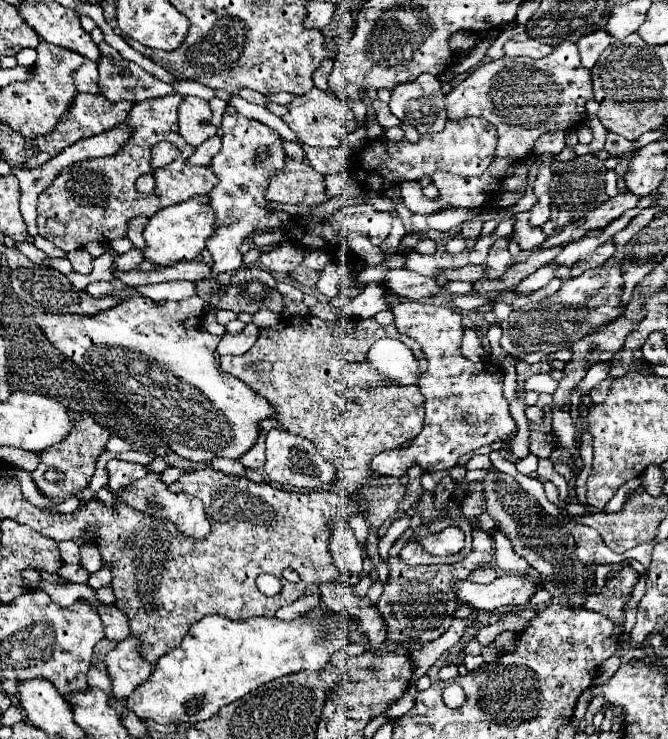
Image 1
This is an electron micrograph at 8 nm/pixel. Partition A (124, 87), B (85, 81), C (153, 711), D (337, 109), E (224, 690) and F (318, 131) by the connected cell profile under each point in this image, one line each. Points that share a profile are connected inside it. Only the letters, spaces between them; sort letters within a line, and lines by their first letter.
A
B
C E
D F

